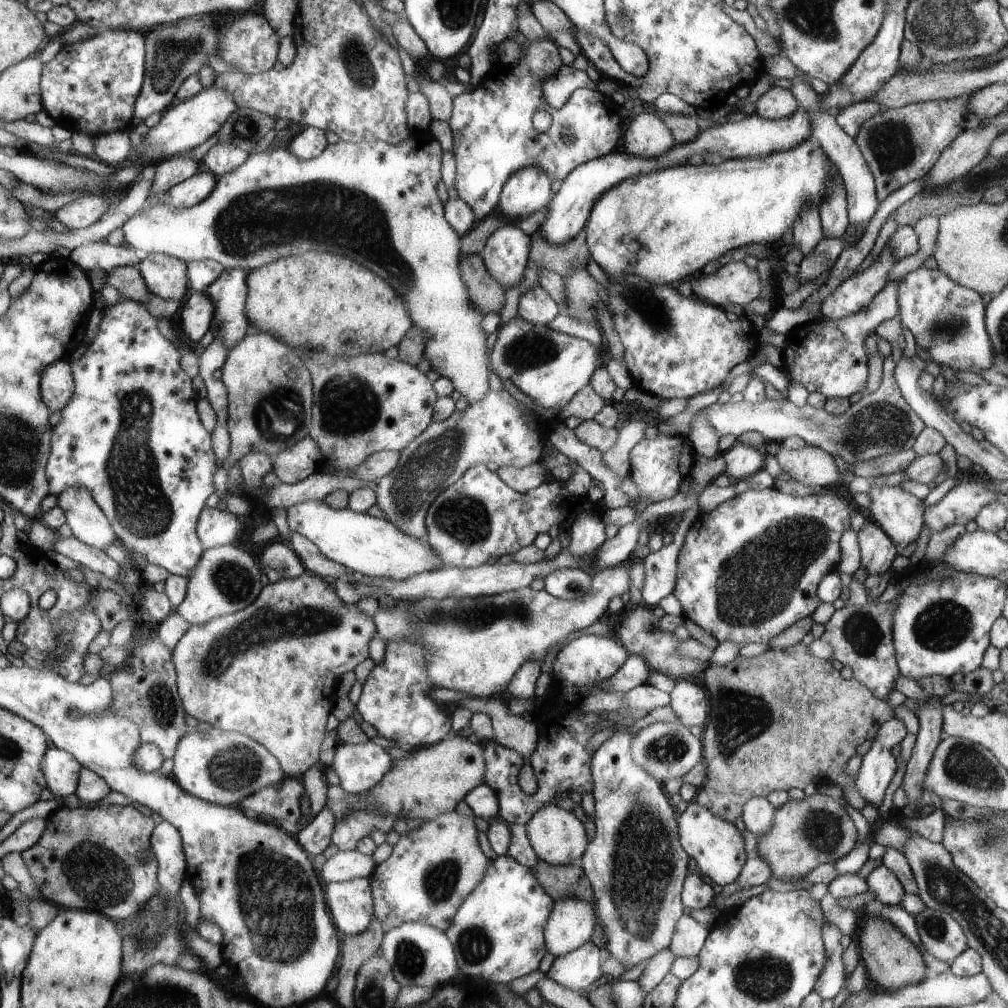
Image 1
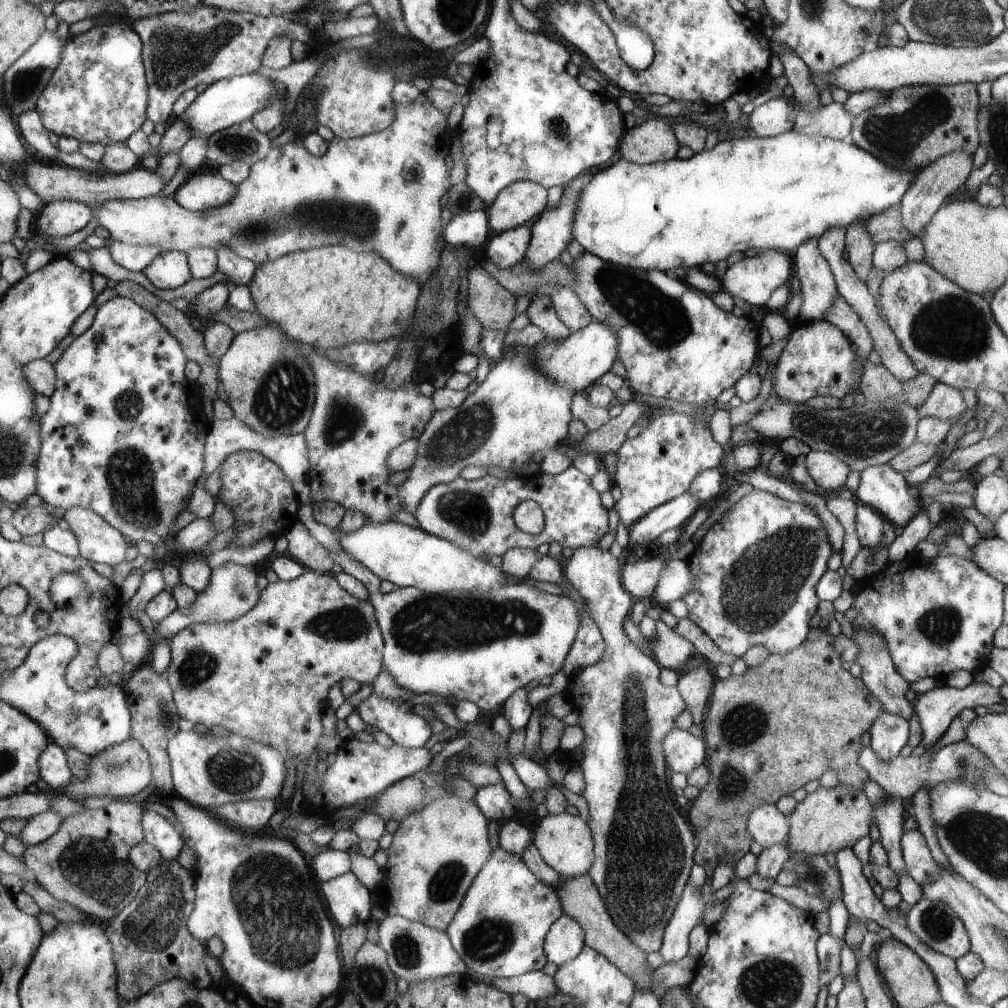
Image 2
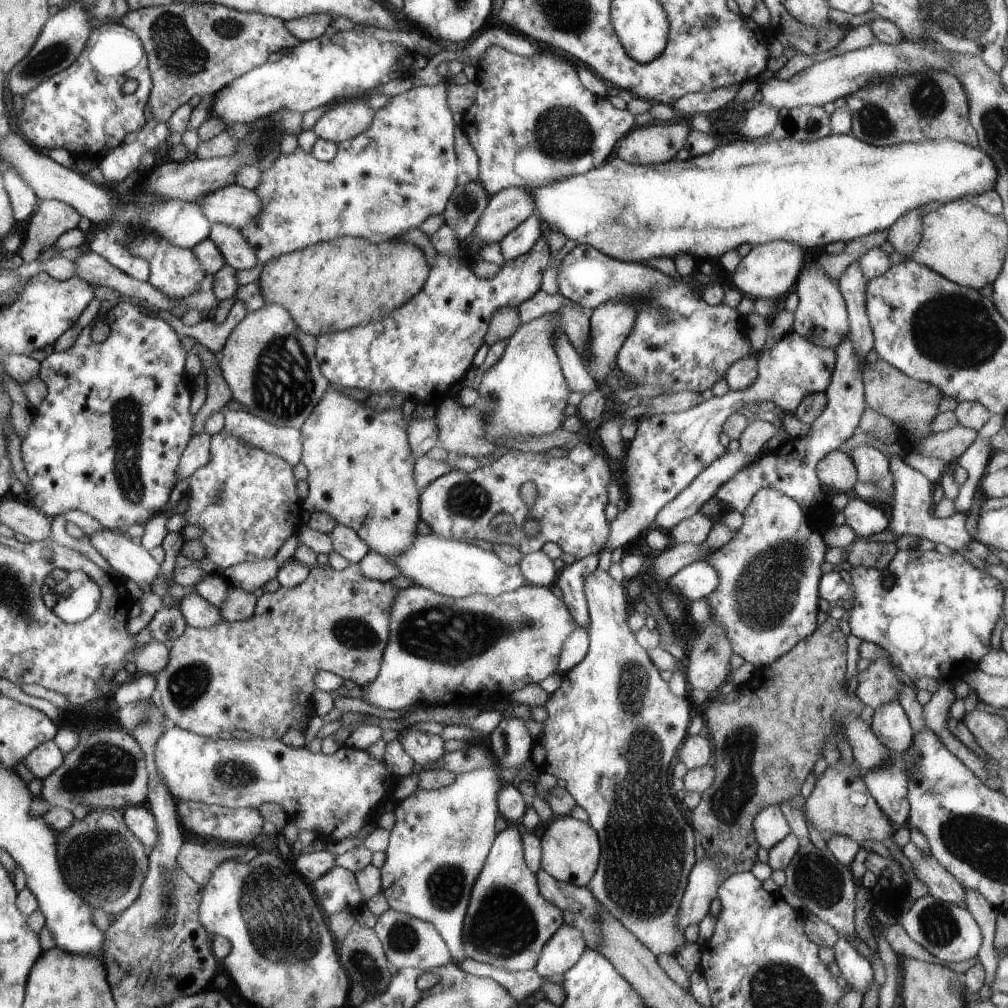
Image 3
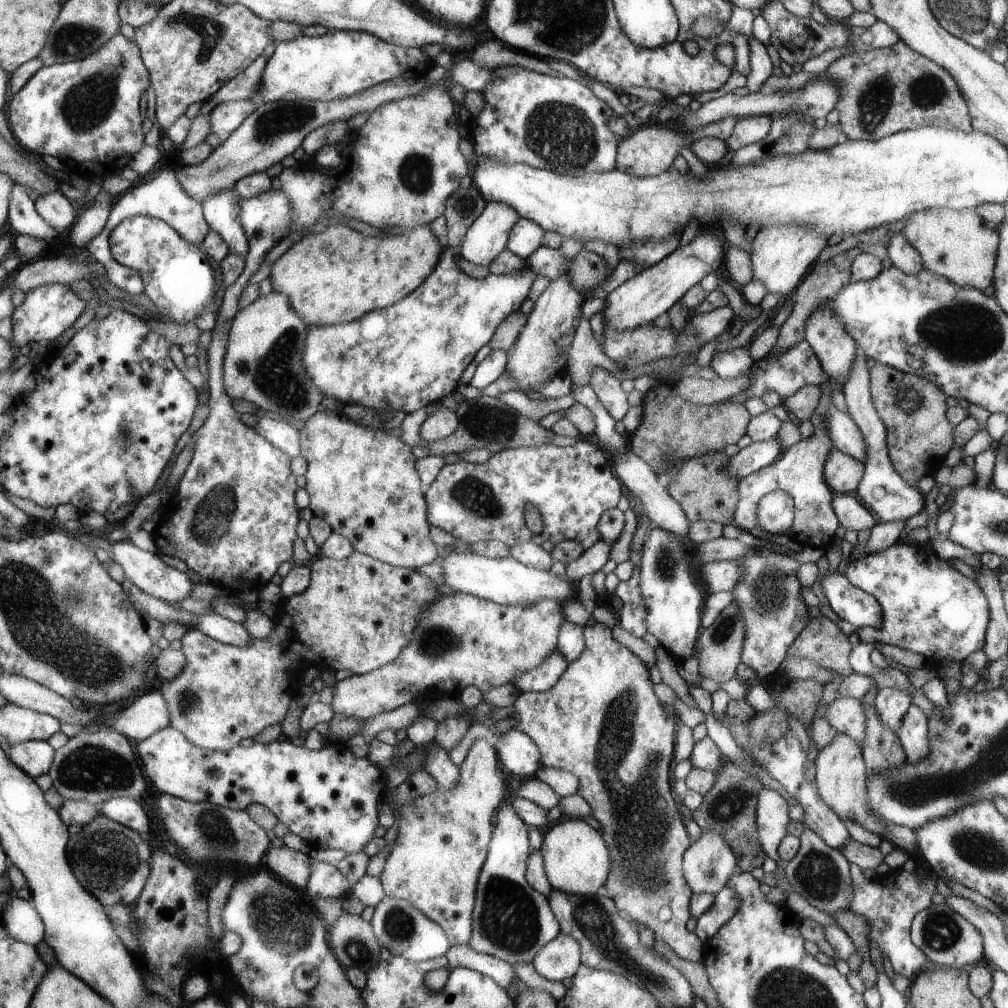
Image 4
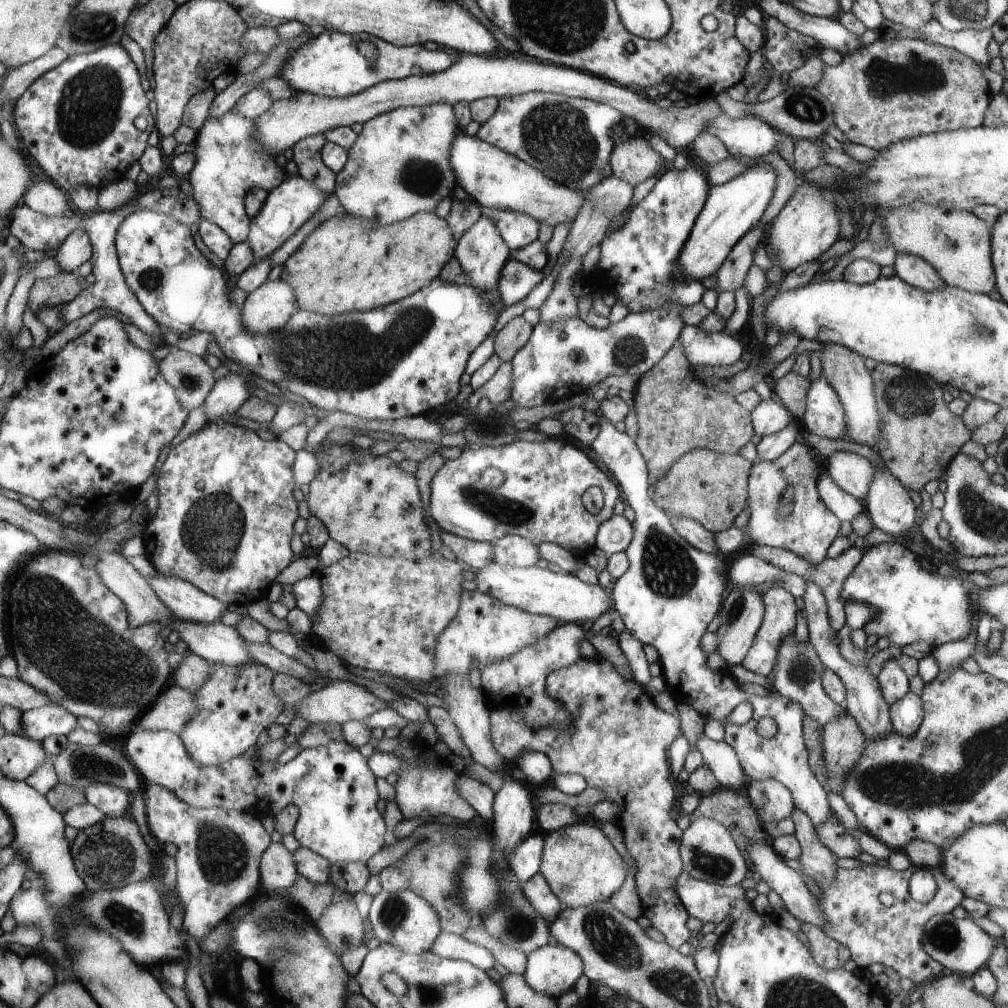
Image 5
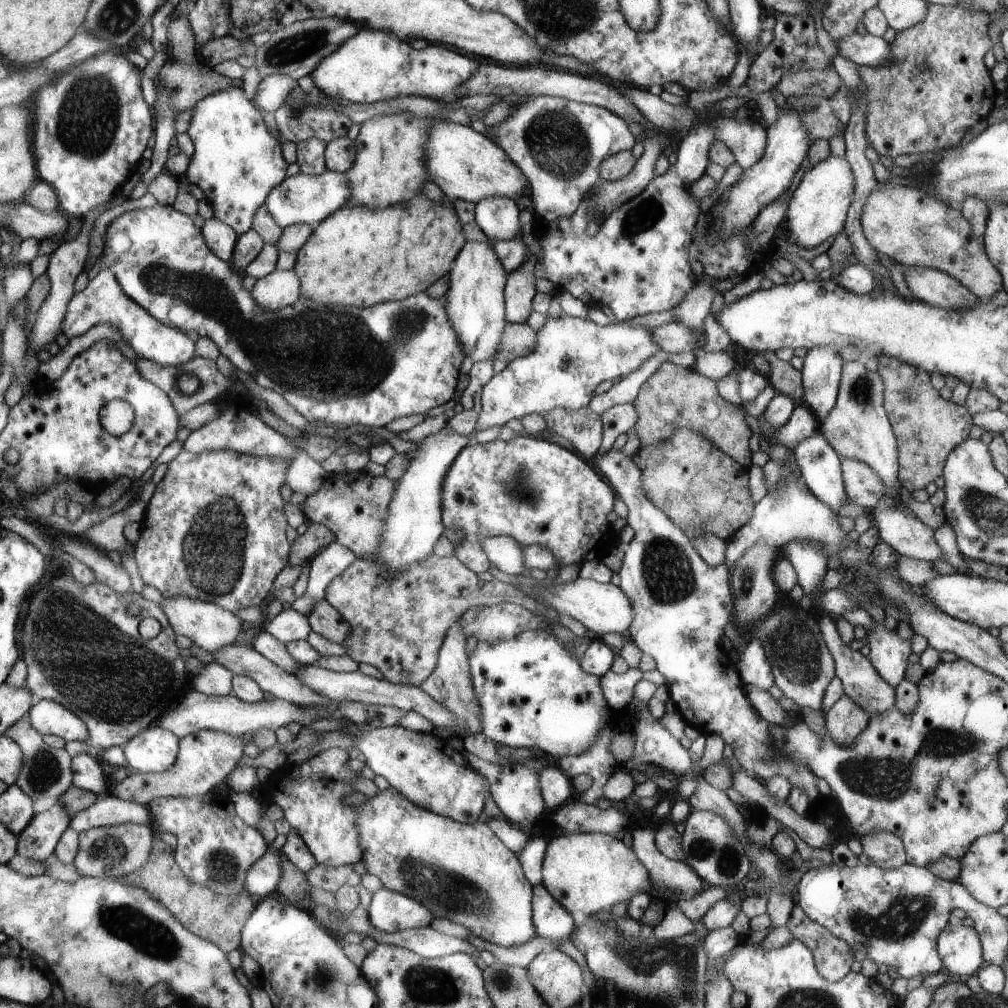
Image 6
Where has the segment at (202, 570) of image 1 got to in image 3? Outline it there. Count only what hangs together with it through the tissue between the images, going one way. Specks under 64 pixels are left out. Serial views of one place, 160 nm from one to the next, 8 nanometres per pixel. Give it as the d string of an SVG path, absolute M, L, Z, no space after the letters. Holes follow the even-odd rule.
M236 586L228 587L228 596L219 608L222 618L229 622L240 622L254 618L257 613L257 597ZM176 607L160 608L147 625L152 638L160 643L176 641L184 634L187 626L186 619Z

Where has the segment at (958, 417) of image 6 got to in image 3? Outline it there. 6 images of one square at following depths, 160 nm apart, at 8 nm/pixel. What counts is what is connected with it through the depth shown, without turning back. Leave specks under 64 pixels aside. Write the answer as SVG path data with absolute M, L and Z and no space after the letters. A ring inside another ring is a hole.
M878 359L874 364L866 363L862 374L865 404L890 419L899 429L899 439L907 455L914 453L914 444L926 440L935 431L935 418L940 414L938 404L942 400L940 388L932 383L918 381L897 370L885 360Z

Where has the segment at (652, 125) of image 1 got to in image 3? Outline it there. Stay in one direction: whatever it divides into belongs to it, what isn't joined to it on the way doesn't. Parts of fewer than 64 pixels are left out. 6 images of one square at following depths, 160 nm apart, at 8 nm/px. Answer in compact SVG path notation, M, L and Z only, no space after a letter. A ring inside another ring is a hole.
M674 122L632 130L621 139L618 155L633 165L655 166L673 161L685 148L691 128Z

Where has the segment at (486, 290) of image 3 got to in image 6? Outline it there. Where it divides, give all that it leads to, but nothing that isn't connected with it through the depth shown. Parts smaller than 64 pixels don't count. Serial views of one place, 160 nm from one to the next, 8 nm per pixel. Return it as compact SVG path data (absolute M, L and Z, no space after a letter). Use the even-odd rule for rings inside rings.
M158 203L153 207L132 210L121 214L111 221L108 225L104 238L104 248L102 258L109 264L115 277L125 293L129 295L134 302L139 303L154 318L171 327L177 327L181 331L190 332L194 330L201 337L206 336L214 341L222 356L228 360L237 369L248 372L253 380L262 388L281 394L293 407L296 407L300 414L303 414L310 422L320 425L338 427L347 427L363 424L364 426L374 426L384 428L386 424L402 418L402 416L412 416L412 414L424 414L431 408L436 408L441 404L446 404L454 396L456 390L456 380L460 374L460 364L466 358L465 350L459 334L455 331L455 326L451 323L451 318L447 313L446 296L439 299L433 297L430 293L422 292L416 296L410 296L402 302L386 302L378 306L368 306L368 308L346 308L346 306L318 306L314 301L309 301L302 297L294 305L287 306L279 311L265 311L253 299L250 291L240 286L240 276L232 270L232 264L228 264L225 259L218 258L205 242L205 237L200 234L200 230L192 224L192 217L182 214L181 211L174 210L172 205L163 205Z

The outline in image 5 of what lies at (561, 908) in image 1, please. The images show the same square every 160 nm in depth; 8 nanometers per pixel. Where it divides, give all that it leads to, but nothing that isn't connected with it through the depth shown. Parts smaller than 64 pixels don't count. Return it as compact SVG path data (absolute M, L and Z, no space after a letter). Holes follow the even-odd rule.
M555 941L527 955L523 978L540 994L558 998L582 976L582 959Z

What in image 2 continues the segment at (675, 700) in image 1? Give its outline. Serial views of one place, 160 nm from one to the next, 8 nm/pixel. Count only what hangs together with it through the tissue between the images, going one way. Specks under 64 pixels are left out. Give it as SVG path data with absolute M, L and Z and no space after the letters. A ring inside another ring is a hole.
M700 664L689 674L684 674L675 686L682 698L685 699L686 710L692 714L692 720L696 726L703 724L708 696L712 696L713 687L716 684L712 674L708 672L709 669L707 666L704 668L704 666L706 665Z

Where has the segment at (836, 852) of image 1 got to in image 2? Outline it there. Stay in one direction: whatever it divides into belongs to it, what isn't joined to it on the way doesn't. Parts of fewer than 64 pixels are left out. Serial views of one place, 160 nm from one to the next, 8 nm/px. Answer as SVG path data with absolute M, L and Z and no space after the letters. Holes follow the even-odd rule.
M838 784L836 788L819 787L813 794L808 794L802 802L798 802L796 810L787 817L789 821L788 844L791 854L800 852L804 856L825 856L831 852L836 855L838 850L851 848L860 840L870 834L870 827L874 825L874 808L868 800L864 790L856 790L854 786Z

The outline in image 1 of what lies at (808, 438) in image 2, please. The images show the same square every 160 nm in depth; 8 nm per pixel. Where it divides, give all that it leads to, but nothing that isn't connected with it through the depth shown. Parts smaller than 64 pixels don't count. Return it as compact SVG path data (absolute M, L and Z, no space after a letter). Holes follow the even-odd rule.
M890 355L884 359L884 377L880 388L872 394L864 393L856 404L850 404L850 408L838 416L832 416L822 408L817 410L808 404L798 408L788 399L771 400L767 397L756 403L716 402L702 409L702 414L708 418L710 426L718 430L720 437L727 434L738 437L754 431L758 432L766 443L782 443L787 437L799 436L806 441L806 445L821 448L834 457L842 458L851 467L856 462L874 460L880 454L894 454L913 449L916 438L925 428L924 422L902 397L893 376L895 369L896 362Z

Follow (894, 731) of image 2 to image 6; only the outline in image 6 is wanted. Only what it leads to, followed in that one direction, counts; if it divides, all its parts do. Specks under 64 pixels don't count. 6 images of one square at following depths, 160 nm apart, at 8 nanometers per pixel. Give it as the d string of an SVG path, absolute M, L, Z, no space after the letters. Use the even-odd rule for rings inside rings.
M874 622L873 630L868 632L865 643L869 645L868 658L876 672L893 689L905 680L908 656L912 653L911 640L902 640L895 630L889 630Z

